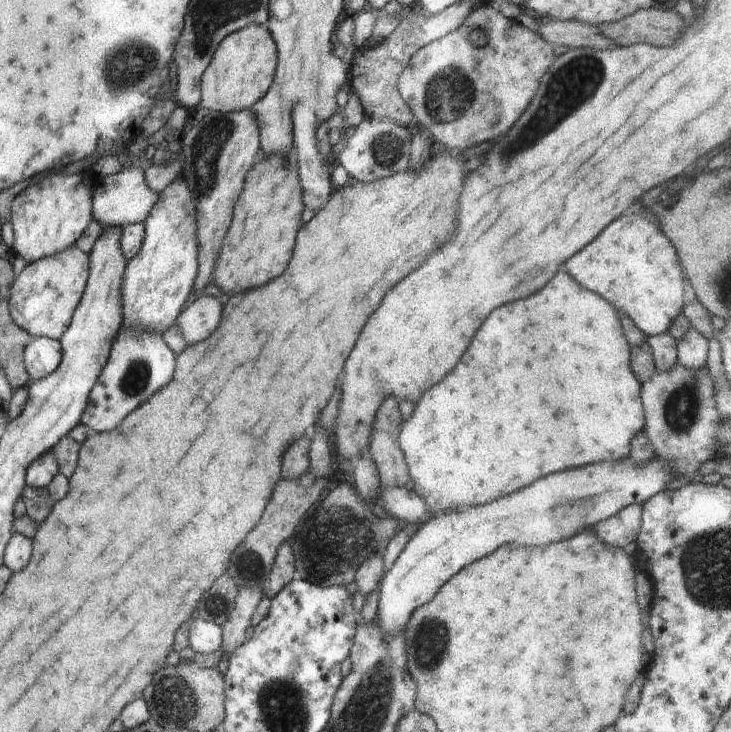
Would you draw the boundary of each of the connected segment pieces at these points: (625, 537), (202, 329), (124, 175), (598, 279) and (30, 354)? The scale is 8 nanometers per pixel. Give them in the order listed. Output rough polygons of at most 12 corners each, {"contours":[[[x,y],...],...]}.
{"contours":[[[633,504],[592,529],[604,544],[636,542],[642,505]],[[206,294],[178,315],[188,344],[216,330],[222,310]],[[141,166],[100,180],[94,218],[105,229],[144,222],[160,193]],[[636,208],[566,262],[649,338],[684,308],[685,274]],[[33,337],[24,351],[32,380],[56,372],[62,362],[60,340]]]}

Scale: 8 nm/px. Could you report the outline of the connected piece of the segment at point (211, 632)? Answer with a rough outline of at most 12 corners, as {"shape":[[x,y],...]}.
{"shape":[[196,618],[188,622],[189,647],[218,654],[222,628]]}

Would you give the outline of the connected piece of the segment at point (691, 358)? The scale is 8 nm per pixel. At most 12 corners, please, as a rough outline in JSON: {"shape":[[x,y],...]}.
{"shape":[[696,328],[677,343],[677,362],[707,367],[708,341]]}

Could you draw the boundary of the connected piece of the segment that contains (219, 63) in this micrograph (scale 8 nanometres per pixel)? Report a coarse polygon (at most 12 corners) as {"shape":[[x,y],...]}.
{"shape":[[250,25],[217,46],[200,106],[252,107],[272,86],[277,46]]}

